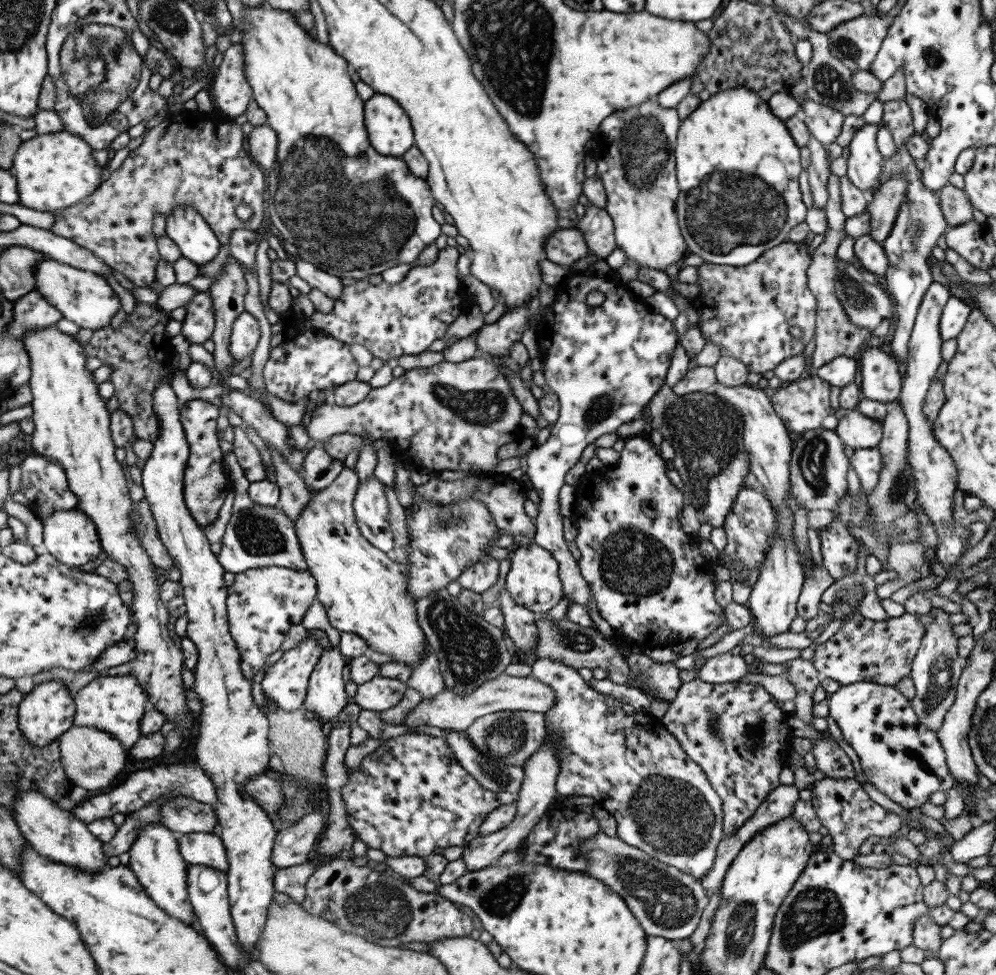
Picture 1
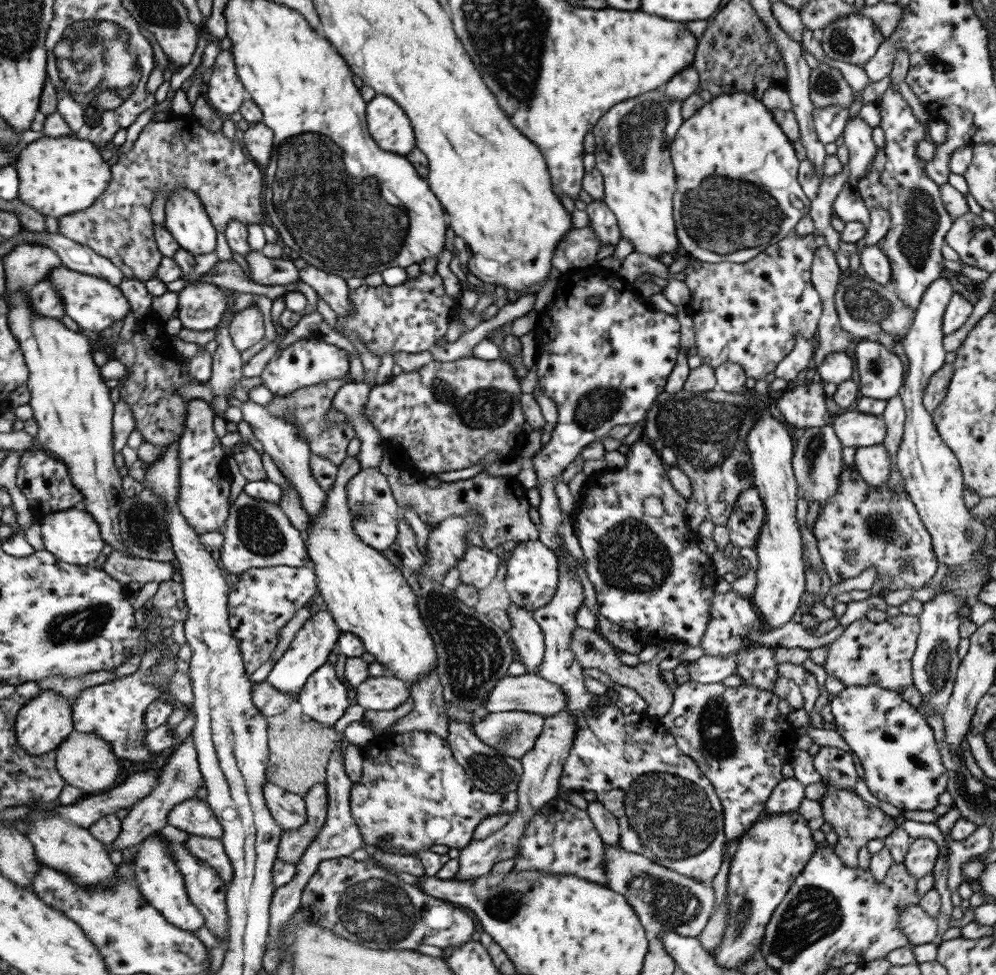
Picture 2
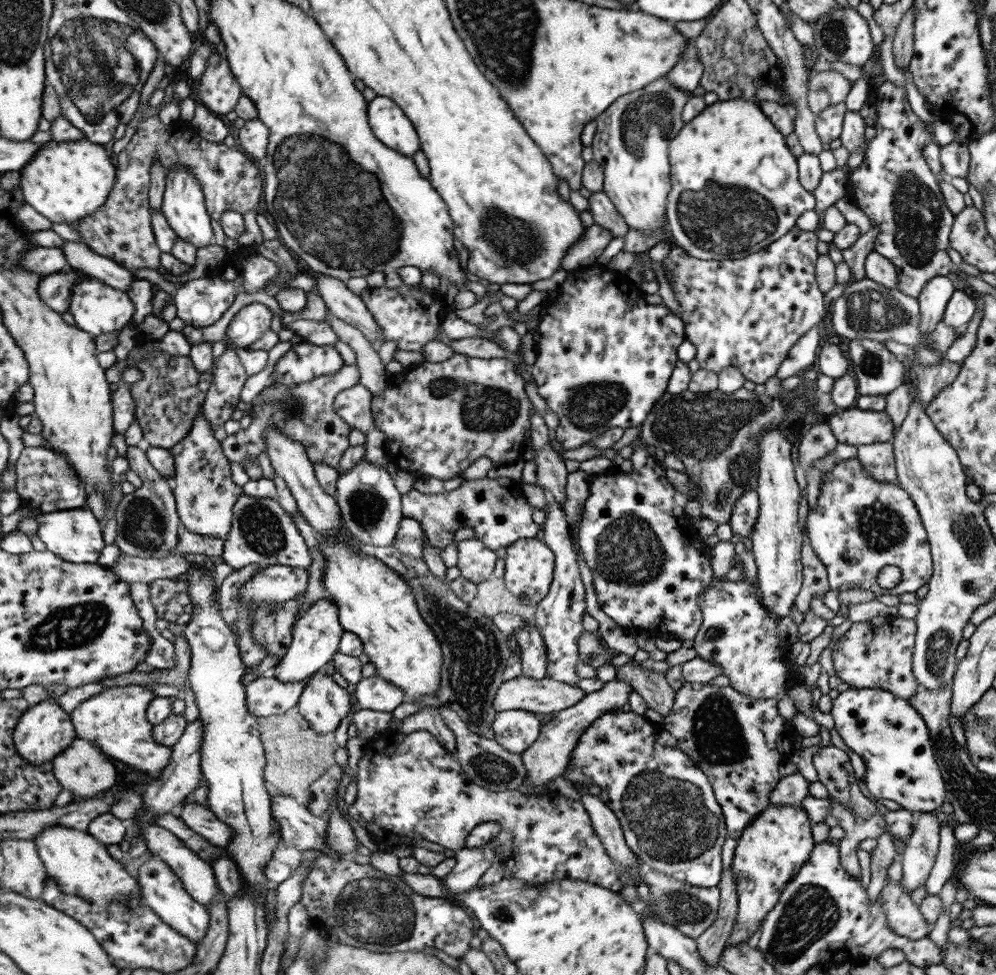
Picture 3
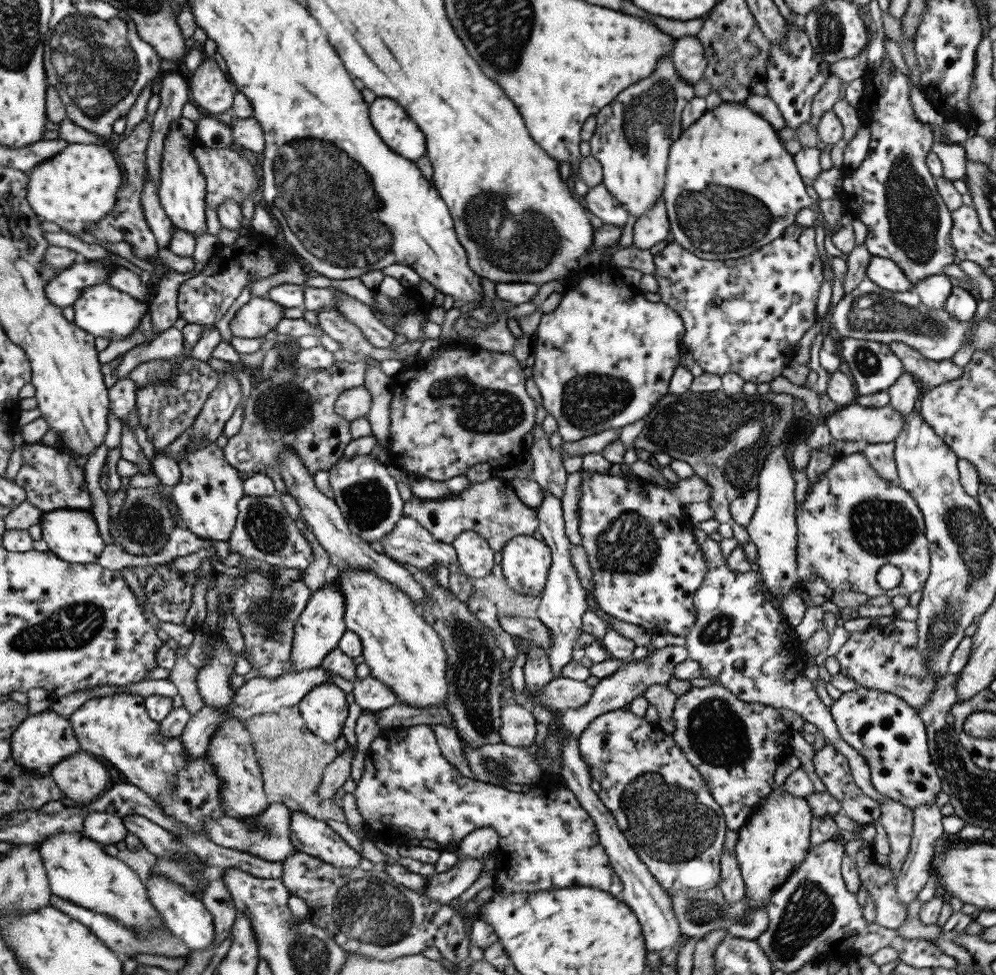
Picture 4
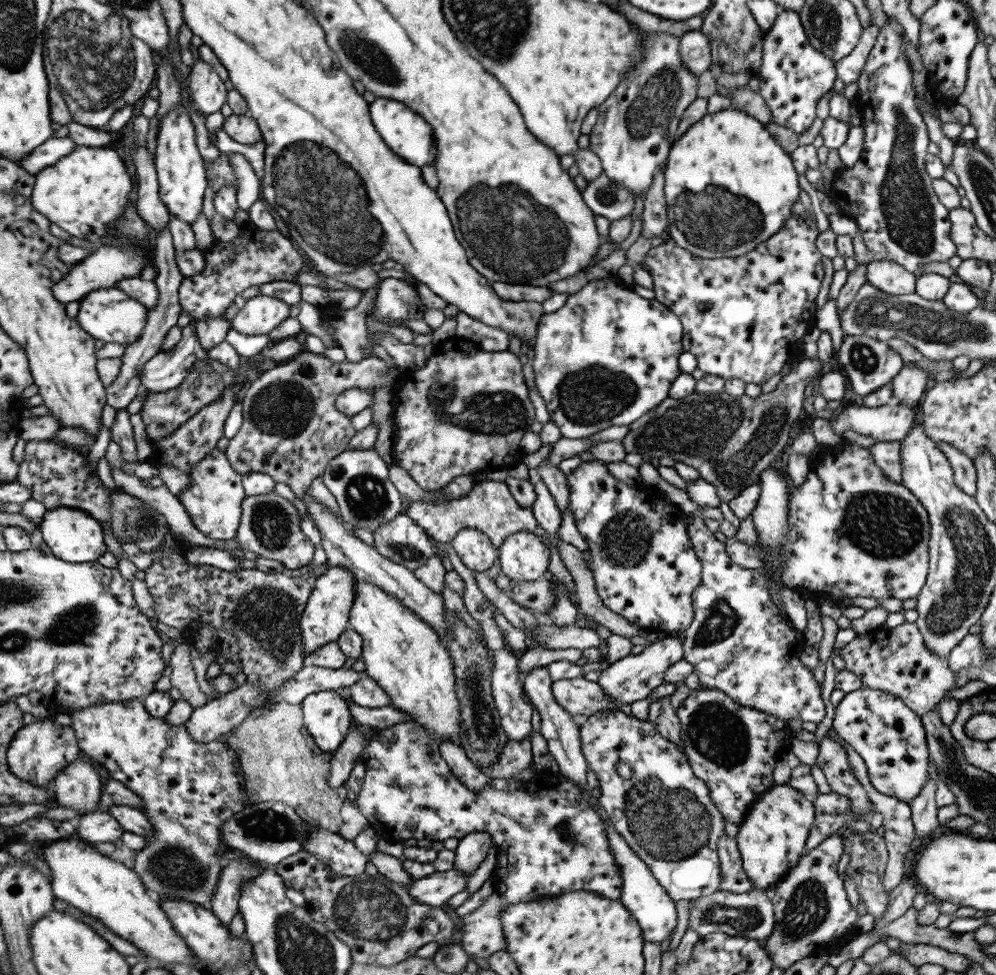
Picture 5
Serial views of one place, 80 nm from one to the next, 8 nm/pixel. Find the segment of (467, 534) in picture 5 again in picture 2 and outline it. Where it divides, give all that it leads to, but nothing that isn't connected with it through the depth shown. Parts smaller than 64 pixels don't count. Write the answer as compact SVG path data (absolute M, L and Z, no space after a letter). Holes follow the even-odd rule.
M469 544L457 561L456 568L459 571L460 582L470 584L478 590L491 582L497 565L498 558L494 553Z

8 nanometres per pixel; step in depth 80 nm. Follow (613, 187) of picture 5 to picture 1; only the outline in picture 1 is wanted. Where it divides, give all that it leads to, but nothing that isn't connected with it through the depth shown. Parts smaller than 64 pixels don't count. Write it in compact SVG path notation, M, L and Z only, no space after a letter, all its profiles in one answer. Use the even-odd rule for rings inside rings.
M589 206L574 228L582 232L590 255L604 259L615 247L614 226L611 217L603 208Z

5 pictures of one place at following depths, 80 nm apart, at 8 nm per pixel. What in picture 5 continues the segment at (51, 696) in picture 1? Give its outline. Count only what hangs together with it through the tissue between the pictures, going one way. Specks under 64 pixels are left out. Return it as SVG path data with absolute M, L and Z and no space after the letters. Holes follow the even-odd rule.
M47 717L42 720L34 719L16 734L9 748L8 758L10 769L19 778L26 779L26 782L34 783L35 786L50 786L59 772L81 756L81 751L74 727L71 724L61 726L53 717Z

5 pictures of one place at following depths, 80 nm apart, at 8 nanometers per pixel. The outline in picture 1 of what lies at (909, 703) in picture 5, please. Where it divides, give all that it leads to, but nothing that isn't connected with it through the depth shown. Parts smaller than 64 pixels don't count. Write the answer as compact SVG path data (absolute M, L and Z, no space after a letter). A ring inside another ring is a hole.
M855 613L824 643L814 648L811 664L823 677L832 678L840 686L853 682L872 682L894 686L910 674L910 664L924 633L919 616L908 613L875 622Z

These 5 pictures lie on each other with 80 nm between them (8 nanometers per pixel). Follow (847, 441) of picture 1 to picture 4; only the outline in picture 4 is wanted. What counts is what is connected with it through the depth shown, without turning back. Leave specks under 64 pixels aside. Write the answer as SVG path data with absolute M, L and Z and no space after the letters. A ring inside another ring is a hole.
M853 402L822 420L831 438L852 440L864 445L895 440L903 428L904 419L888 405L883 408L863 408Z

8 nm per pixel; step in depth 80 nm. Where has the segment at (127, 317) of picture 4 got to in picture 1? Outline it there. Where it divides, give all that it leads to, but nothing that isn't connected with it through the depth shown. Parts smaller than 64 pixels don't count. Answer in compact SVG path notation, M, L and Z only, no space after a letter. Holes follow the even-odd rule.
M46 258L36 266L36 289L54 304L61 316L75 323L79 328L98 330L111 324L113 316L121 310L121 298L105 277L94 272L69 266L58 259Z

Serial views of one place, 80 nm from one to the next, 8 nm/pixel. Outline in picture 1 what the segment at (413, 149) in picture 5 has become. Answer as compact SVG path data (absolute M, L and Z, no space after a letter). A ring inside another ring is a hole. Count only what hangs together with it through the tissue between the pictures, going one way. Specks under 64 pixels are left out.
M375 93L364 102L363 112L367 138L379 154L400 157L414 146L409 118L394 98Z

